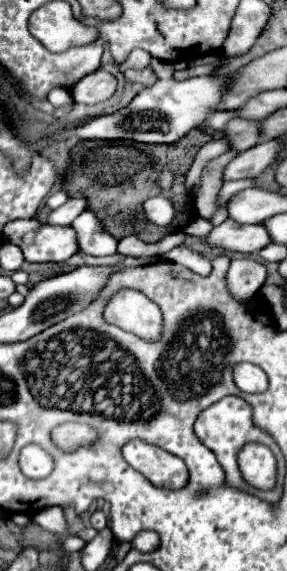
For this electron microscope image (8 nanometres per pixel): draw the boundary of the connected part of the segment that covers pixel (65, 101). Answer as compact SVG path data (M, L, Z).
M52 89L50 91L50 95L48 95L48 101L54 105L54 103L60 103L60 107L72 107L76 101L74 101L74 97L72 97L72 93L70 91L66 91L66 89Z

